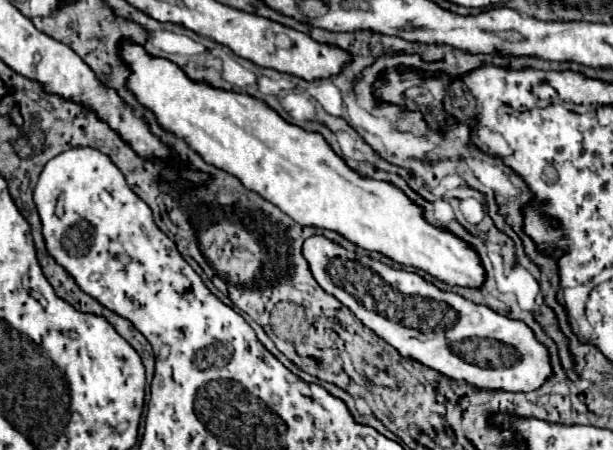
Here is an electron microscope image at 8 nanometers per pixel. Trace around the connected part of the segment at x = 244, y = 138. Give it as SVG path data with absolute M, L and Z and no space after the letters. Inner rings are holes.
M124 44L122 60L130 64L132 72L128 78L128 88L140 104L144 104L156 114L164 130L184 138L196 152L202 154L208 164L214 164L216 168L234 174L248 190L258 192L262 198L286 212L294 222L334 230L364 250L374 250L404 266L420 268L446 284L478 288L484 282L484 268L480 266L480 258L474 250L470 250L462 240L458 240L450 232L430 226L422 218L422 210L414 206L398 188L386 182L366 180L352 172L344 164L344 160L332 152L332 148L324 142L320 134L310 134L300 126L284 122L272 108L268 108L256 98L216 90L206 84L196 84L188 80L176 64L162 58L152 58L140 46Z

